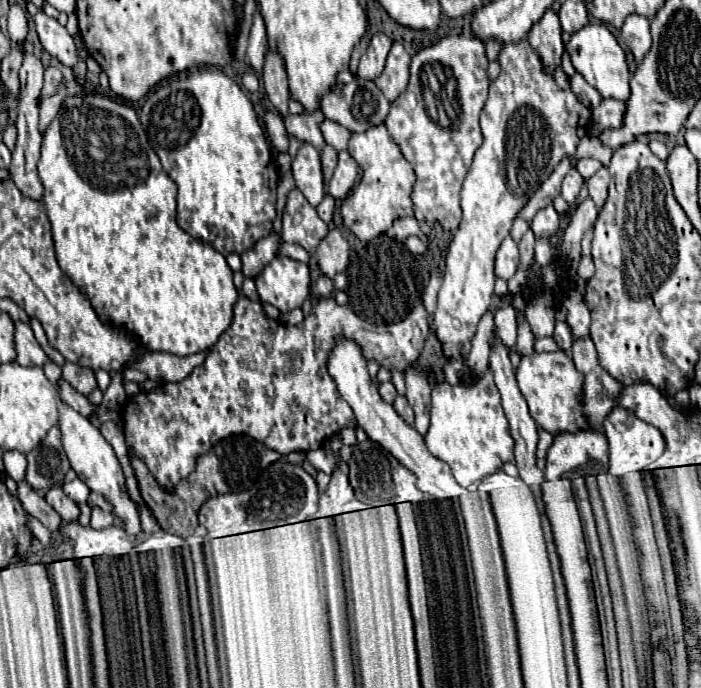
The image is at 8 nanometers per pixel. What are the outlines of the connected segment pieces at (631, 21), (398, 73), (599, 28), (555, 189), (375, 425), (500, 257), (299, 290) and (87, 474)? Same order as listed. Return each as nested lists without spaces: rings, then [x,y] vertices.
[[[630,15],[624,21],[620,33],[622,33],[626,45],[632,49],[636,63],[640,63],[644,59],[644,55],[650,51],[650,45],[652,45],[648,19],[642,17],[642,15]]]
[[[394,43],[390,49],[390,55],[386,59],[386,67],[382,71],[382,75],[374,81],[376,87],[384,93],[384,97],[392,103],[408,85],[408,77],[410,77],[410,55],[406,53],[406,49],[400,43]]]
[[[594,23],[586,25],[580,31],[572,35],[572,39],[566,43],[566,49],[570,49],[572,65],[576,71],[604,97],[612,99],[628,99],[630,97],[630,69],[626,63],[626,53],[620,47],[618,39],[608,31],[606,25]]]
[[[564,159],[564,161],[552,171],[552,175],[538,187],[538,191],[528,199],[528,203],[520,209],[518,217],[524,219],[526,223],[530,223],[532,217],[534,217],[540,209],[552,205],[552,199],[554,199],[556,195],[560,195],[560,183],[562,183],[564,175],[566,175],[570,169],[572,169],[572,167],[570,167],[570,159]]]
[[[352,339],[336,341],[334,349],[328,355],[328,373],[336,381],[338,391],[344,397],[344,401],[352,407],[358,427],[362,427],[372,441],[380,443],[386,451],[390,451],[404,467],[408,467],[418,477],[420,491],[424,491],[436,499],[454,499],[454,497],[462,495],[462,487],[450,475],[450,467],[446,467],[446,463],[434,459],[430,455],[430,451],[426,449],[422,435],[418,435],[418,431],[414,431],[414,427],[408,427],[404,423],[404,419],[394,411],[392,405],[382,401],[382,397],[378,395],[376,383],[370,379],[370,373],[366,367],[366,357],[362,355],[362,349],[356,341],[352,341]]]
[[[506,237],[496,253],[496,277],[510,279],[518,269],[518,245],[512,237]]]
[[[276,255],[254,281],[260,301],[274,305],[280,313],[302,307],[310,293],[308,265],[280,255]]]
[[[58,399],[58,413],[60,413],[58,429],[62,433],[62,445],[64,445],[64,451],[70,459],[72,469],[92,491],[102,493],[116,507],[114,509],[116,515],[122,519],[124,529],[128,531],[130,539],[134,539],[140,533],[140,517],[136,513],[136,505],[132,503],[132,499],[126,493],[124,475],[122,475],[120,463],[116,459],[112,447],[106,443],[106,439],[102,437],[98,427],[94,427],[86,417],[82,417],[78,411],[74,411],[70,405],[66,405],[62,399]]]

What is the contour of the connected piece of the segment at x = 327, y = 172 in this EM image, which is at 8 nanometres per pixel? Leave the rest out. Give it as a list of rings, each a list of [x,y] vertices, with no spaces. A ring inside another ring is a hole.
[[[326,145],[322,151],[320,151],[320,159],[322,159],[322,171],[324,171],[324,181],[328,183],[330,181],[330,175],[334,173],[334,167],[338,163],[338,151],[330,145]]]

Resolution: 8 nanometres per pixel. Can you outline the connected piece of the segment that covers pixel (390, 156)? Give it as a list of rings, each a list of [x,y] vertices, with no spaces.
[[[384,123],[374,125],[364,133],[352,133],[348,141],[348,151],[362,167],[362,179],[358,187],[344,199],[340,213],[344,225],[360,241],[372,241],[380,233],[386,233],[392,227],[394,219],[410,217],[414,213],[410,203],[414,171],[410,171],[410,163],[406,163],[400,147],[394,143]]]

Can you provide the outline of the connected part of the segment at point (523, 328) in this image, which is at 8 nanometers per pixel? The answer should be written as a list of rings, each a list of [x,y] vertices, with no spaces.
[[[528,323],[518,325],[518,345],[516,345],[518,353],[520,355],[530,355],[530,353],[534,353],[532,347],[534,347],[534,335],[532,335]]]

